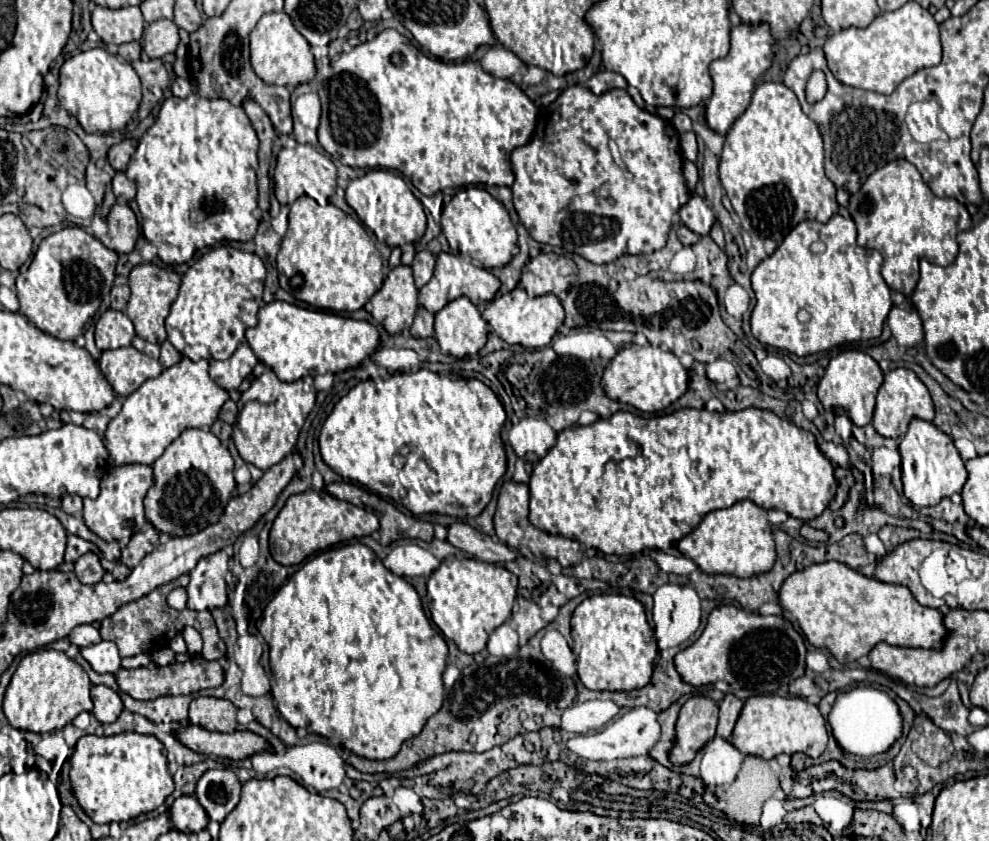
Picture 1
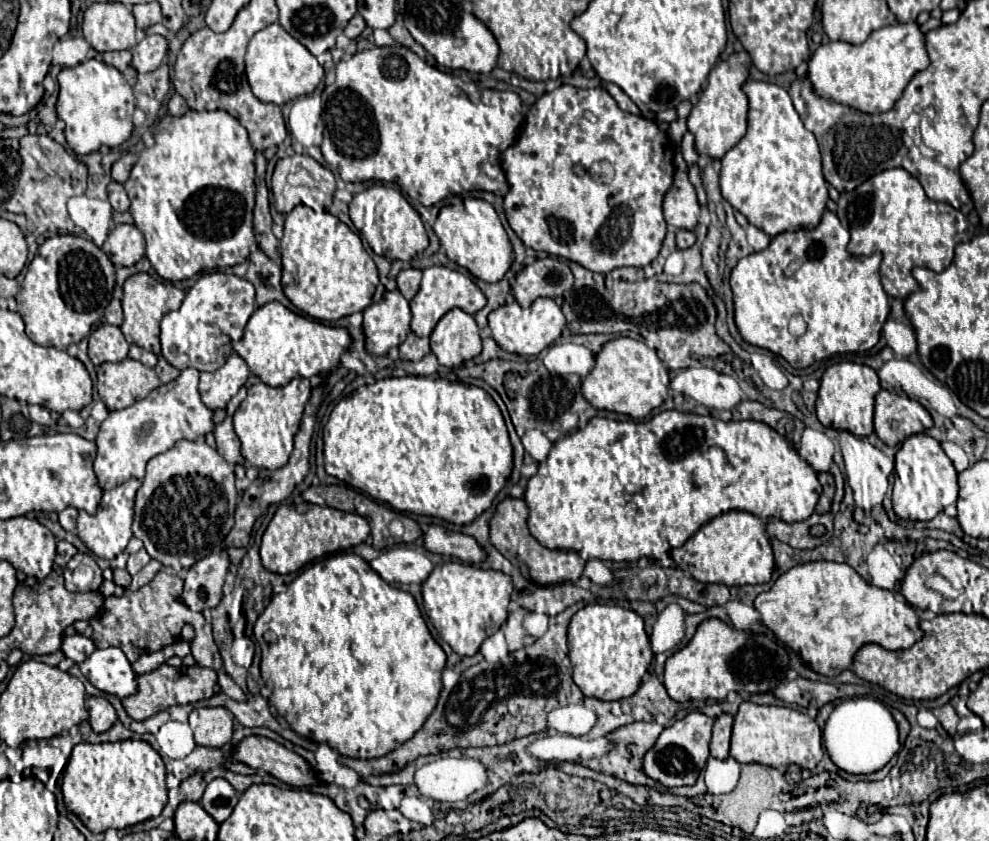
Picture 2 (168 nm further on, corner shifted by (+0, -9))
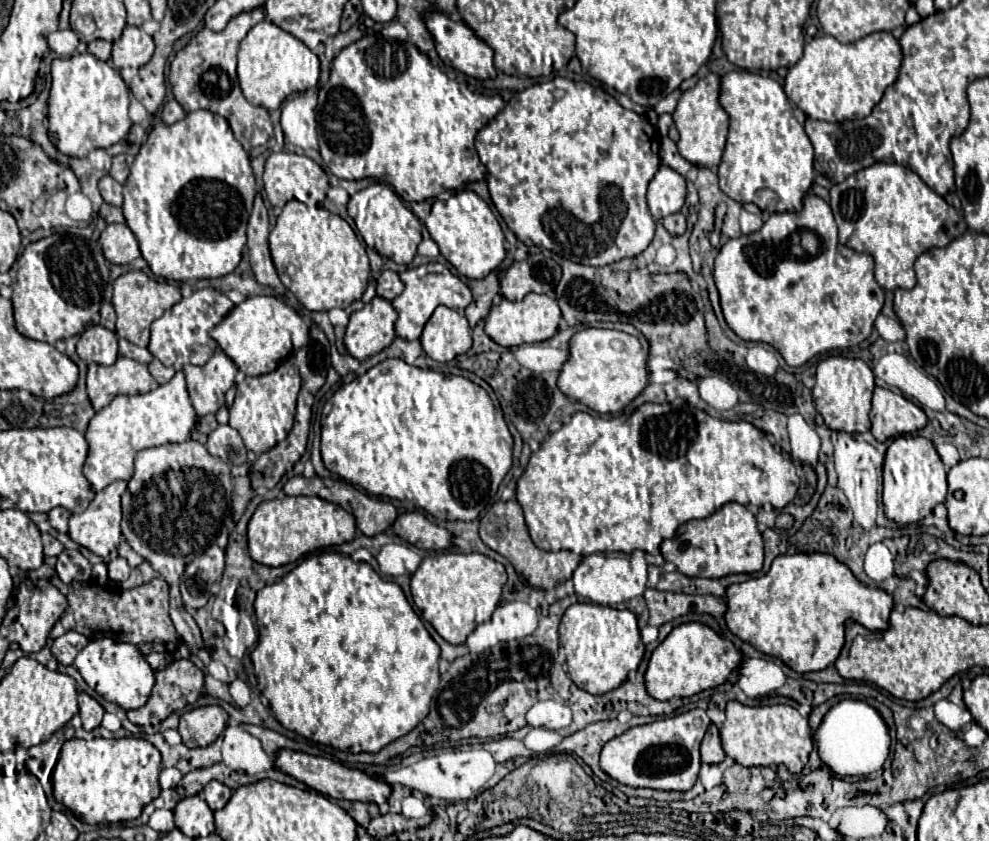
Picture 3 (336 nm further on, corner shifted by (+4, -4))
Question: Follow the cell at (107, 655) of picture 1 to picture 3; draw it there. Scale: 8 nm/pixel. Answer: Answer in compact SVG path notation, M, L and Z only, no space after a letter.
M111 638L91 640L75 658L73 666L79 670L83 680L107 702L115 702L125 710L139 708L147 702L147 696L155 684L153 668L145 662L143 654L133 644L115 642Z

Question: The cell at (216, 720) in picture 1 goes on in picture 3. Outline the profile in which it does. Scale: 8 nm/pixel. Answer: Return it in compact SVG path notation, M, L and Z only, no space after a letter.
M201 706L185 712L179 720L183 744L189 748L213 744L225 730L229 714L221 706Z

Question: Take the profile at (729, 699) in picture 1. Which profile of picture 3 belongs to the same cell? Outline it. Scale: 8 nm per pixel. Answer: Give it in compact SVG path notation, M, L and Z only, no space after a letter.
M715 724L709 726L703 744L701 744L701 762L707 764L719 764L725 760L725 752L721 746L721 738L719 738L719 728Z

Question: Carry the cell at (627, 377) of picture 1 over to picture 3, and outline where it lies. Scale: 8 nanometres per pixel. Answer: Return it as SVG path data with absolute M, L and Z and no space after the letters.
M587 328L577 332L569 344L569 360L559 374L559 388L569 398L589 406L599 414L619 412L629 406L649 384L647 352L641 342L619 330Z

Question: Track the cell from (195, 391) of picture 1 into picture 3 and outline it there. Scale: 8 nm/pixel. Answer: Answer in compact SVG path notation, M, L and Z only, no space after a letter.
M177 370L167 384L161 384L147 394L117 396L89 422L89 428L85 432L89 454L83 466L83 474L91 482L95 492L103 490L111 482L129 480L133 476L133 458L139 450L163 446L167 442L185 442L189 440L195 422L197 414L191 404L181 370Z

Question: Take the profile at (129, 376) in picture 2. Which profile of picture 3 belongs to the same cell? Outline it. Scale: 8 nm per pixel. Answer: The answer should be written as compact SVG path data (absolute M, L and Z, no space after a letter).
M119 356L111 366L89 364L87 394L95 410L101 410L119 394L145 394L155 390L157 386L159 384L149 374L147 364L141 364L133 358Z

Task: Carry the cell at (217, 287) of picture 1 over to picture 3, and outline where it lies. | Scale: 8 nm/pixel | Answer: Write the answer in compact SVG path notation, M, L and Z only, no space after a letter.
M201 288L193 292L193 296L183 298L173 308L169 308L159 320L151 324L151 342L149 352L159 358L165 366L183 366L183 364L195 364L203 366L207 360L215 354L215 340L209 336L209 330L217 326L235 304L227 298L225 292L219 292L215 288Z

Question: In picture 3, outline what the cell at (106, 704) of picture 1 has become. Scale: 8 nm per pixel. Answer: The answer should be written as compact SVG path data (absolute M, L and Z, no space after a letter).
M85 692L79 694L79 716L83 720L85 730L97 728L101 724L101 720L103 720L103 714L105 714L103 706L93 696L89 696Z

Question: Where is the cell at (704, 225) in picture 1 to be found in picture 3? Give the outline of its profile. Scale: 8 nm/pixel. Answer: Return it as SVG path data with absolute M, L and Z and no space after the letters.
M661 166L647 190L647 202L653 218L661 222L665 216L681 212L687 198L687 182L669 166Z

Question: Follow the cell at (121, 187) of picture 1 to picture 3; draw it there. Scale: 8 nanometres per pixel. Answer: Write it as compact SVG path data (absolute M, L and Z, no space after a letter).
M103 176L101 178L99 190L101 190L101 196L103 196L103 200L107 204L113 204L113 206L121 206L123 204L123 194L121 194L123 186L117 180L113 180L111 176Z

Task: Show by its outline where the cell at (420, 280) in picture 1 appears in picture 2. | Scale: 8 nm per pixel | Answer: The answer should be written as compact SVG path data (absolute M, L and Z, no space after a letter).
M405 269L397 275L397 289L401 291L401 295L407 301L411 301L415 297L415 293L419 291L419 281L421 281L419 269Z

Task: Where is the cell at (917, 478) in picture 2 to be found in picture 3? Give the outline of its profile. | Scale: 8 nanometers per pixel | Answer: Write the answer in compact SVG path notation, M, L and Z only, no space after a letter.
M905 434L891 442L883 464L885 516L897 524L913 524L929 516L947 498L947 470L929 438Z

